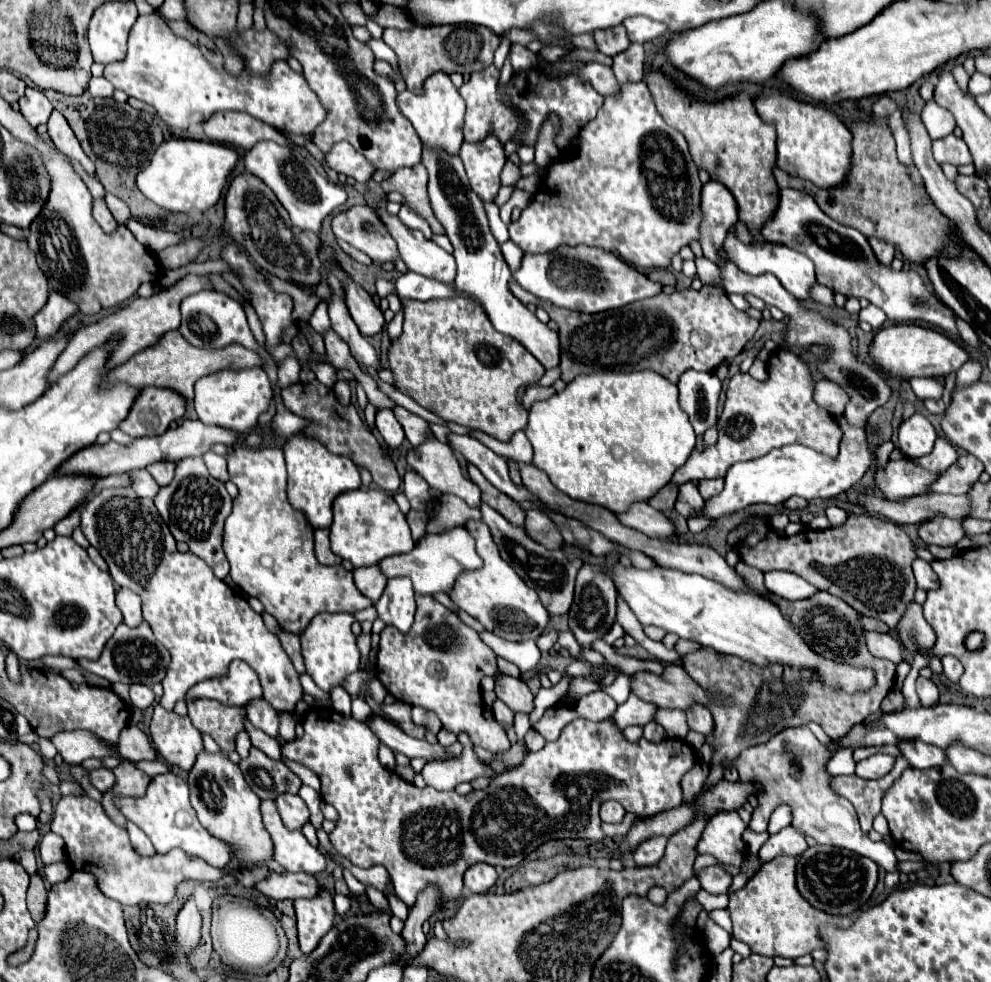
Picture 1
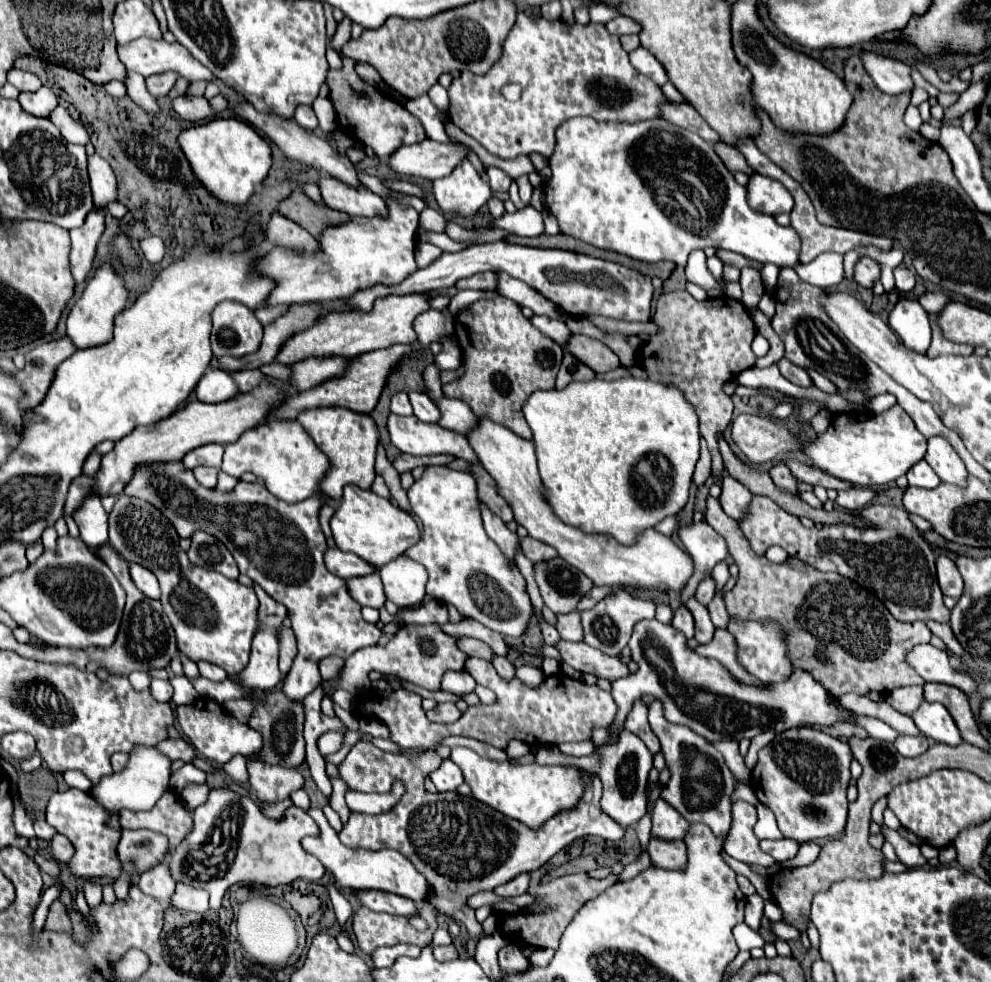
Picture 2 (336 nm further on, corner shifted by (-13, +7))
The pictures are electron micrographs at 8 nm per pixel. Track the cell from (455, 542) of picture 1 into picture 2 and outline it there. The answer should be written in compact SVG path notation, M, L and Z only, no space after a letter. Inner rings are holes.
M336 547L326 549L324 553L324 561L330 573L334 573L336 577L342 579L350 579L350 577L360 577L360 575L368 575L376 569L370 569L370 565L362 563L360 557L354 557L354 553L342 553Z

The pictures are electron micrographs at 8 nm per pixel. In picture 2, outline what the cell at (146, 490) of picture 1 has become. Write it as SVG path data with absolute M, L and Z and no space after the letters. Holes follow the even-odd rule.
M154 461L154 463L136 465L134 475L124 485L122 493L128 497L144 499L144 501L152 503L156 509L160 509L162 515L166 515L166 519L174 525L174 529L180 537L192 537L194 531L206 531L206 533L218 537L218 541L222 541L230 549L234 561L238 563L240 573L248 575L252 581L256 581L272 599L286 605L288 617L292 621L292 629L294 629L294 635L298 641L298 655L282 685L282 691L286 693L286 697L302 701L308 693L312 693L320 685L318 663L322 659L326 659L330 655L346 659L354 651L378 643L382 631L376 625L366 623L362 619L360 605L354 599L350 599L350 593L346 593L344 579L334 577L324 565L324 551L328 545L326 545L326 537L320 531L320 523L318 523L318 511L322 507L322 501L318 497L310 497L300 503L284 503L284 501L276 499L270 491L266 491L262 485L258 485L258 483L252 485L252 483L244 483L244 481L240 481L228 493L222 493L216 489L206 489L196 481L194 473L190 469L186 469L182 461L166 461L166 463Z

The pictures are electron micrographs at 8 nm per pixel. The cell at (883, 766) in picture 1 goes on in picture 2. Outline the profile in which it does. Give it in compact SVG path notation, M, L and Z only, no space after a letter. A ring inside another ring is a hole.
M900 735L894 741L894 745L900 751L900 755L904 755L904 757L922 755L928 749L928 741L924 737L908 737L908 735Z

